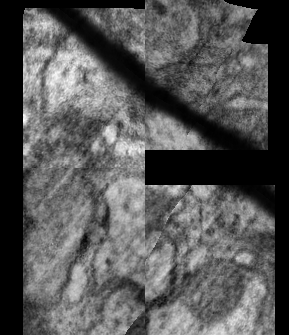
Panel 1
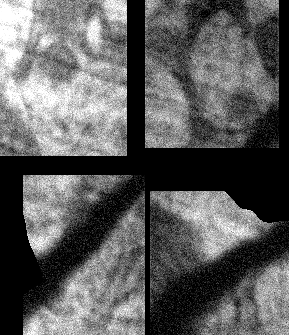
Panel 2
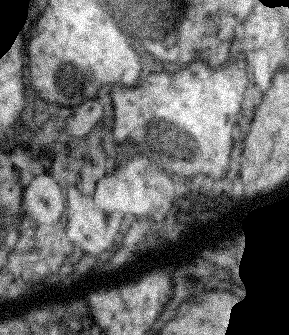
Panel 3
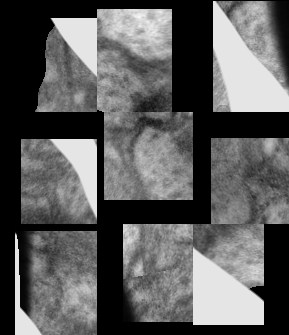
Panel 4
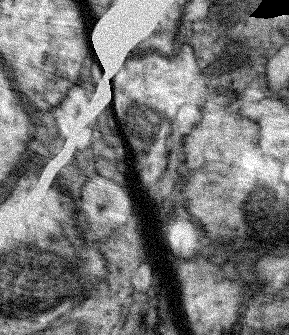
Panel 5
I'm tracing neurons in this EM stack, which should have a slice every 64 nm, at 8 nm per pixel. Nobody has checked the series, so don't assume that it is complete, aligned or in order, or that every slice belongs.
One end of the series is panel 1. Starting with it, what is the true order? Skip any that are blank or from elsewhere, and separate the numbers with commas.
1, 4, 3, 2, 5

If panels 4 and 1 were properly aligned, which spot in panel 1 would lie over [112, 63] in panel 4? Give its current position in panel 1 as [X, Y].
[126, 303]

